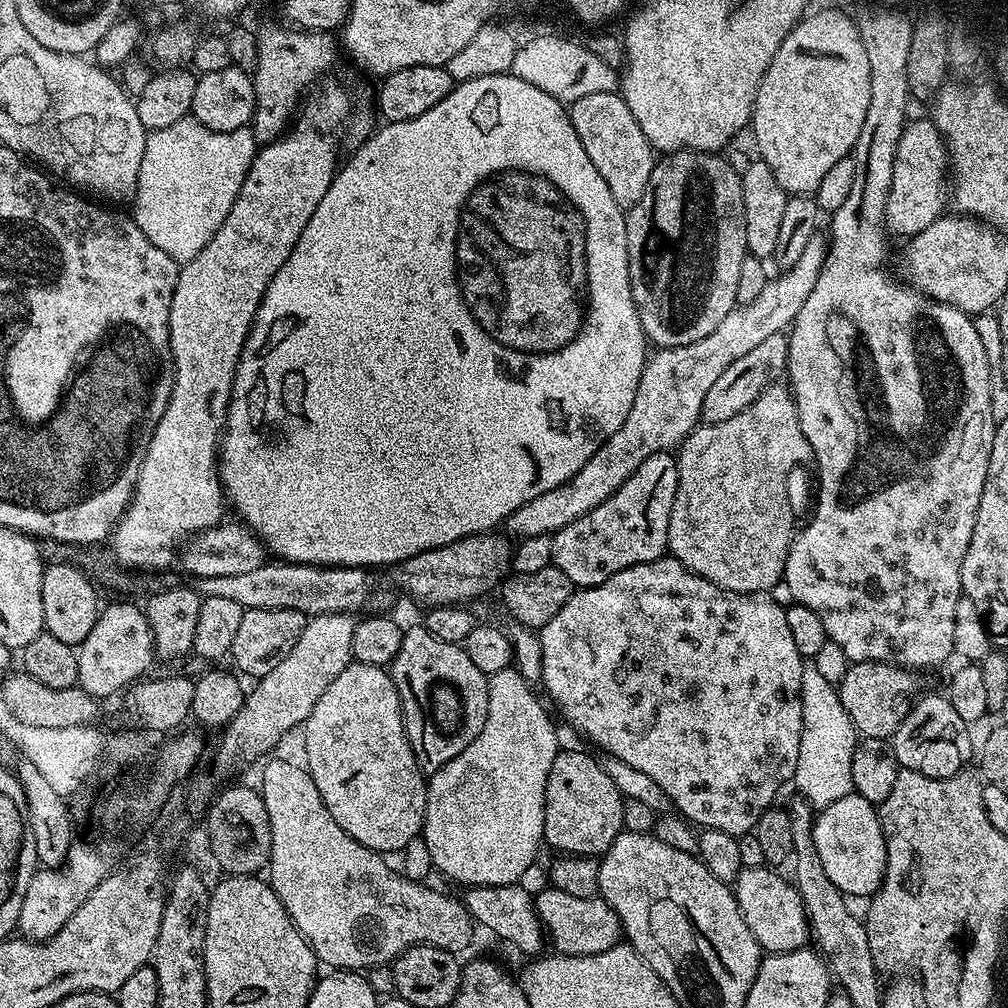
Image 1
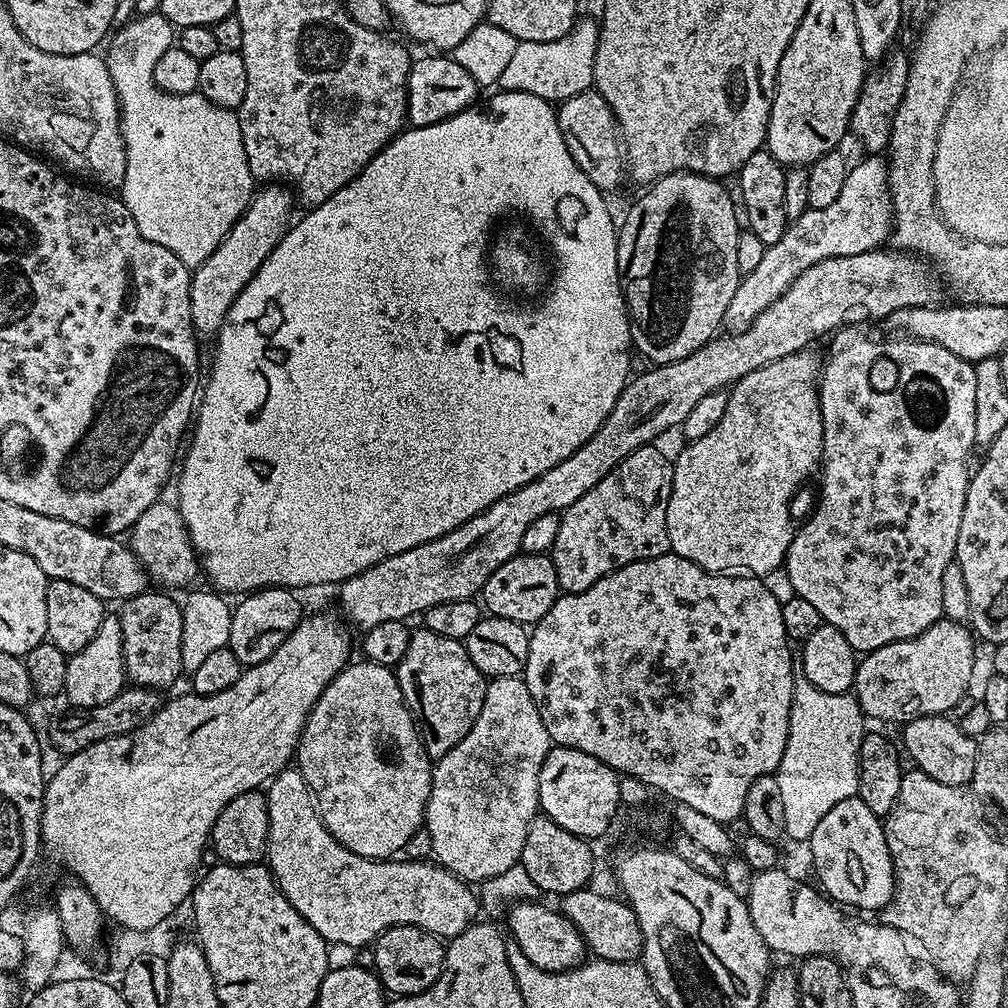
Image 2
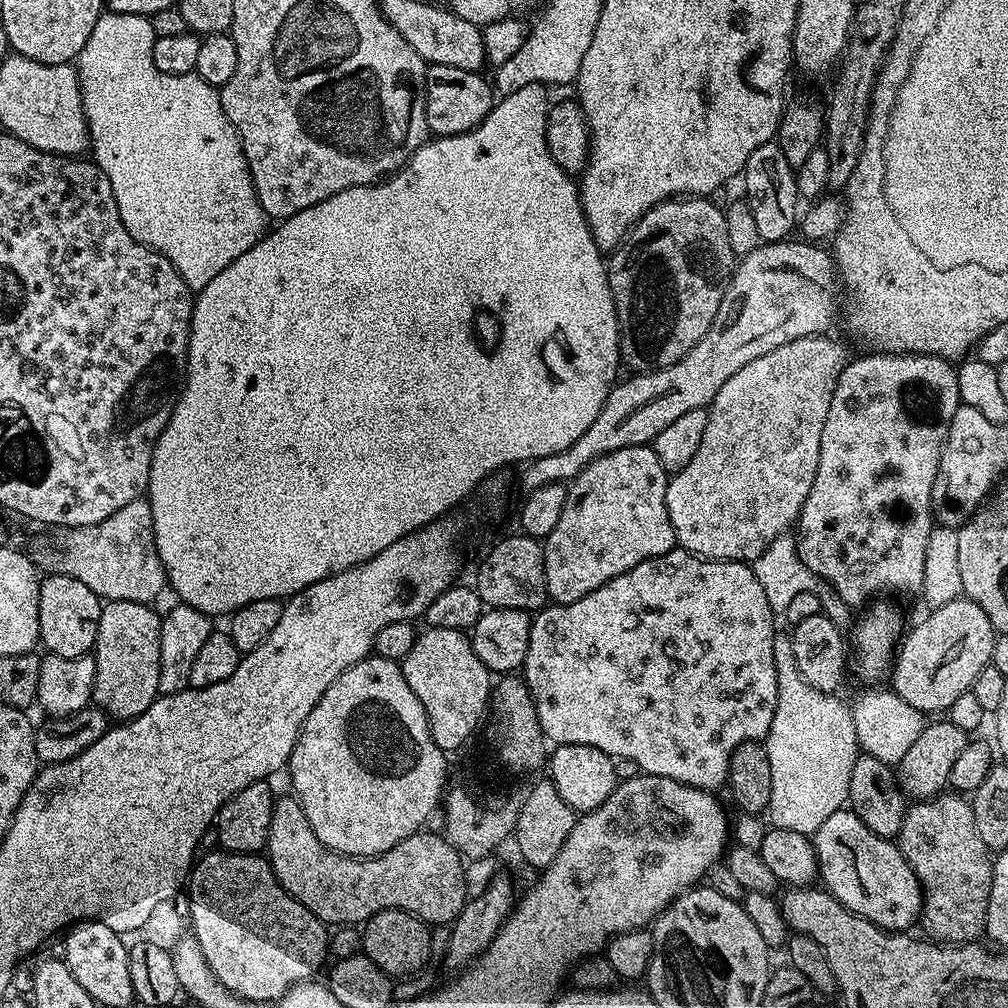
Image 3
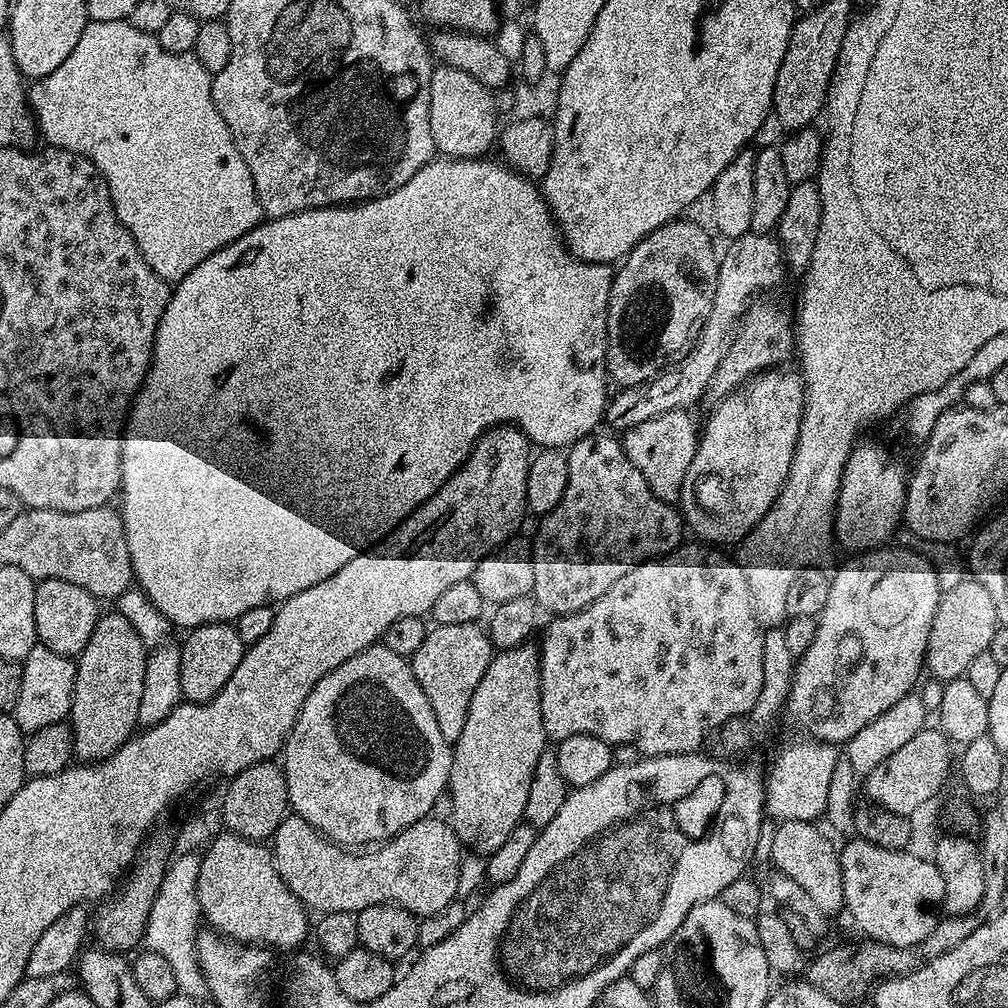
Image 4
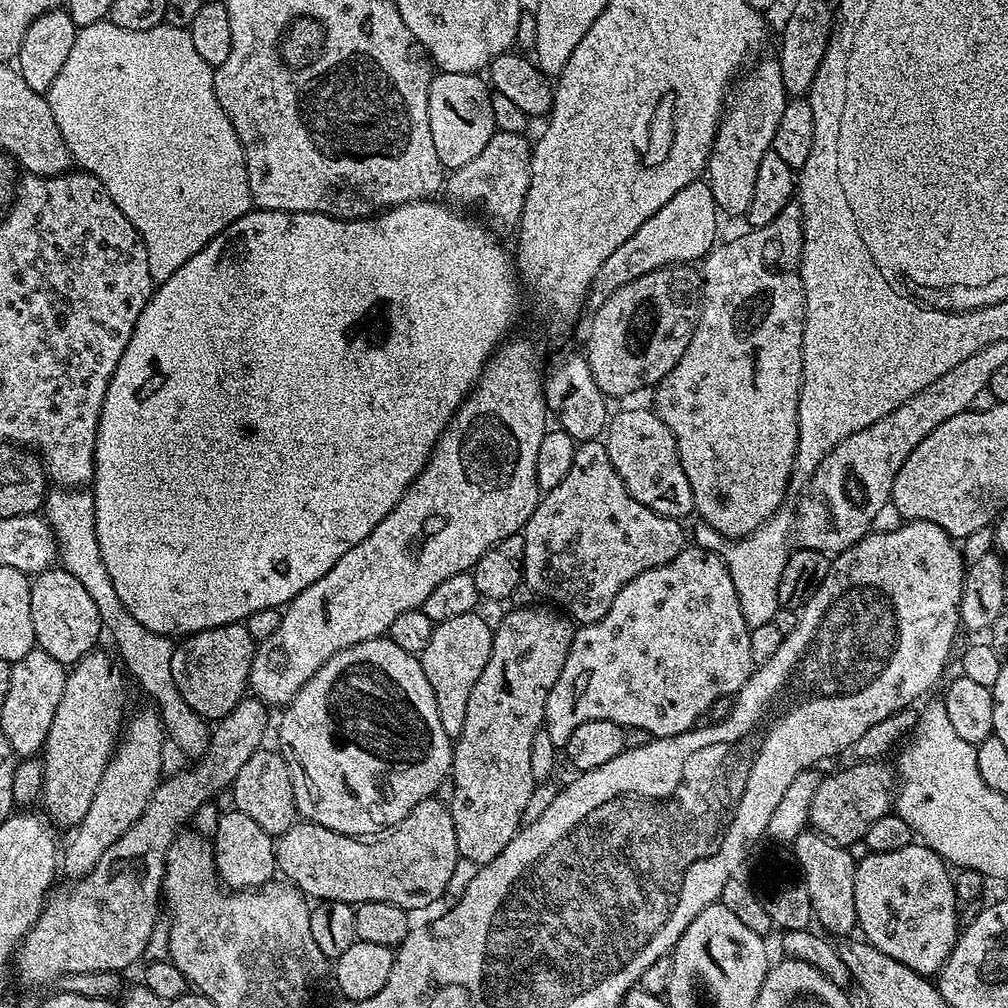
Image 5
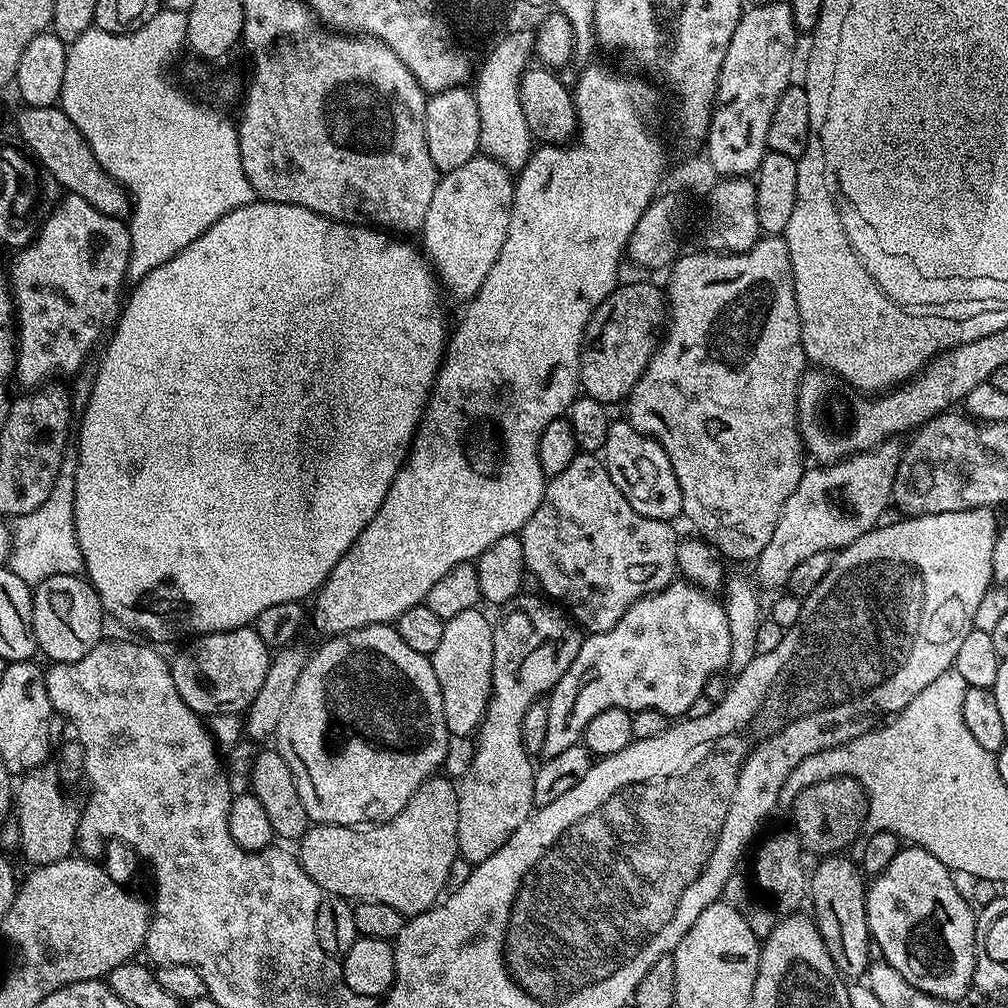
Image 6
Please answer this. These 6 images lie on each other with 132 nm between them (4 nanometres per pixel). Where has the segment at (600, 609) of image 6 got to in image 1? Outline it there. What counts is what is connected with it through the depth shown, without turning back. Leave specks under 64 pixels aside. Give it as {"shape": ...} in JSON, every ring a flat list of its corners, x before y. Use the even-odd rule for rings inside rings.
{"shape":[[672,452,650,454,602,506,570,522,552,536,552,564,577,589,593,588,630,566,654,562,665,555,668,527,678,490,677,457]]}

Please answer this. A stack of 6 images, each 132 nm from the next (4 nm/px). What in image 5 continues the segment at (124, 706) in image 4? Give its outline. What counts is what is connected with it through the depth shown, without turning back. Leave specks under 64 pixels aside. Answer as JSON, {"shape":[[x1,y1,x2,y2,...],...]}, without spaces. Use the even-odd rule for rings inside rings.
{"shape":[[100,651,87,652,78,663,67,669,62,699,58,701,58,710,54,710,54,722,50,722,50,734,46,734,42,749,42,812,57,829,75,829,82,818,86,818,86,810,90,810,90,802,94,802,98,782,102,782,102,774,106,774,106,766,117,747,118,733,125,719,125,677,121,665]]}

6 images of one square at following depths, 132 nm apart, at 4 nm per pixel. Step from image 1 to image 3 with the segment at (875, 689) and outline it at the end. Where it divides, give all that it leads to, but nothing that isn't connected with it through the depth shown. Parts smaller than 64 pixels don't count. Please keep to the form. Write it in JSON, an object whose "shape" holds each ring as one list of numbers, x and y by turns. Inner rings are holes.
{"shape":[[967,598,946,602,946,606,938,606,927,614,929,616,921,624,907,629,895,649,890,688,903,702,908,702,923,714,944,714,957,698,972,690,978,673,992,662,998,633,990,618,986,618,986,610]]}

